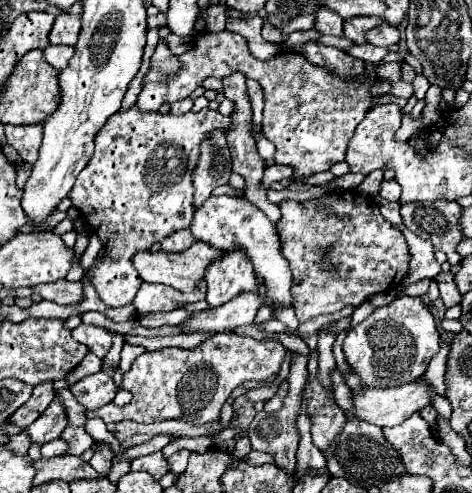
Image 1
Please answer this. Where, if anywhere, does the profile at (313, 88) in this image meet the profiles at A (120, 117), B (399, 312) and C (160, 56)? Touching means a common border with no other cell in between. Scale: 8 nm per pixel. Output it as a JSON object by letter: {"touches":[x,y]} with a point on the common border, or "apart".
{"A":{"touches":[145,109]},"B":"apart","C":{"touches":[168,77]}}

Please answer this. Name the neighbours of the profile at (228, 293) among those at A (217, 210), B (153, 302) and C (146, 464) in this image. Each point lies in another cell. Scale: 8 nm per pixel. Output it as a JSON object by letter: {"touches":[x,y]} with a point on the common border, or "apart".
{"A":{"touches":[247,257]},"B":{"touches":[206,288]},"C":"apart"}

